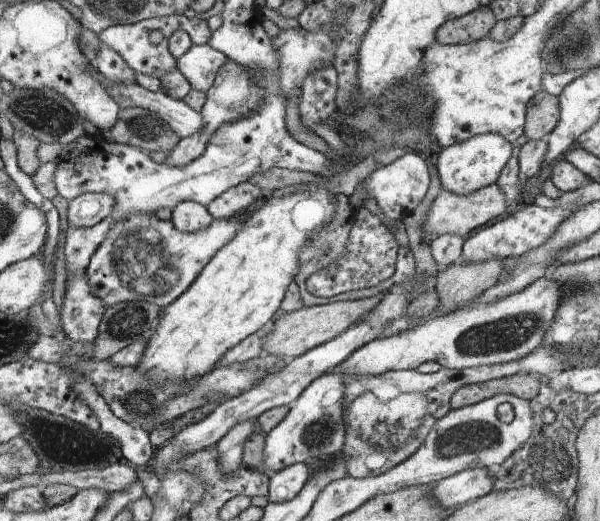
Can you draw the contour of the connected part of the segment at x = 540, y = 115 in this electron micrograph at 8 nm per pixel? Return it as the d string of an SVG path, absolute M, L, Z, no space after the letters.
M541 90L530 101L527 109L525 135L530 140L541 140L559 125L559 98Z

